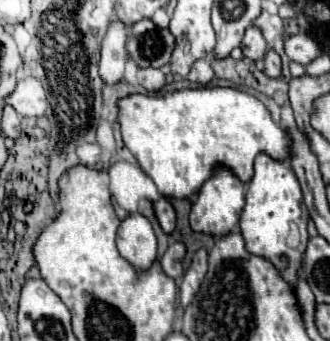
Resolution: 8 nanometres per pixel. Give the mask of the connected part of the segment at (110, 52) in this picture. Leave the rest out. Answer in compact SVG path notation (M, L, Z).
M112 21L108 33L102 43L102 59L100 59L100 77L106 83L116 83L124 77L124 63L126 63L126 35L130 27L122 21Z

